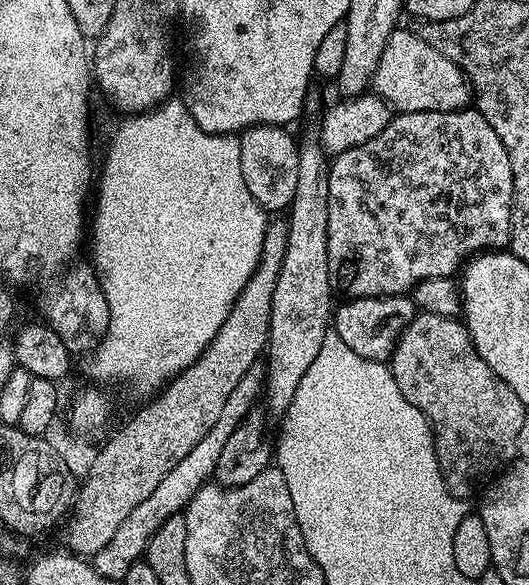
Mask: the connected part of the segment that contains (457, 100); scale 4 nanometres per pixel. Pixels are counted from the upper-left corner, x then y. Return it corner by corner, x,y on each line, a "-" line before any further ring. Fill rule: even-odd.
395,30
387,39
385,53
377,61
375,76
370,81
374,94
391,104
396,112
458,111
472,102
473,92
466,75
449,57
437,53
414,30

